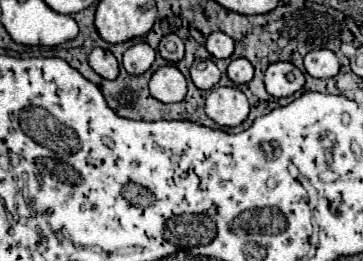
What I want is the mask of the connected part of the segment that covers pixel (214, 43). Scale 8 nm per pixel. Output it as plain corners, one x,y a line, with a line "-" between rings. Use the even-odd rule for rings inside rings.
212,32
206,40
206,50
214,58
230,58
234,52
234,40
224,32

